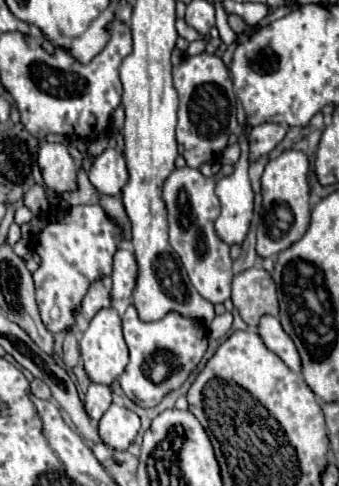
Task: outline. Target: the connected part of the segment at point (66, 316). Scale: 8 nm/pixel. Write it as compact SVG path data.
M72 205L68 213L60 213L56 221L50 221L44 225L44 229L38 233L34 251L40 255L40 265L32 273L34 285L36 285L36 301L40 307L40 317L44 325L52 331L66 331L76 323L76 311L82 305L84 295L88 293L90 285L112 275L112 257L122 241L122 229L106 215L102 205Z

